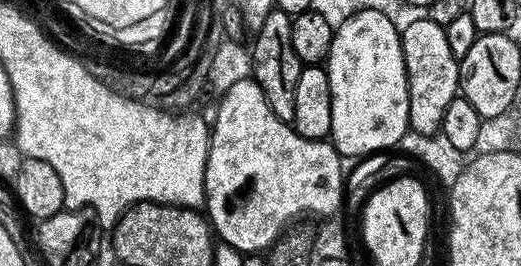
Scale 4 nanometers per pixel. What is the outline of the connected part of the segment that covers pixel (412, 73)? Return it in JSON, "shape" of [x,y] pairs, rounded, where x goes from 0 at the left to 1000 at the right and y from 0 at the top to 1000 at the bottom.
{"shape":[[[802,75],[793,98],[777,98],[770,113],[770,147],[785,338],[783,477],[818,511],[837,508],[848,485],[862,383],[883,357],[881,226],[869,188],[862,188],[856,102],[829,75]]]}

